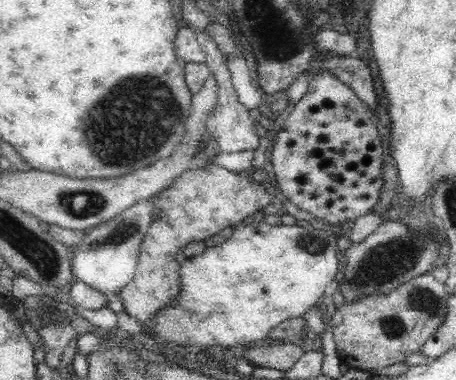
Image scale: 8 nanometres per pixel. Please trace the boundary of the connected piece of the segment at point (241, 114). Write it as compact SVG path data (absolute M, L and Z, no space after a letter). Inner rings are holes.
M182 18L182 23L178 24L180 24L180 28L190 27L190 29L193 30L194 37L200 44L202 51L205 53L205 63L218 83L218 106L214 108L214 114L211 116L211 120L207 125L208 127L212 127L212 131L214 131L214 140L218 143L222 152L248 152L249 150L255 150L258 147L259 142L259 138L256 135L256 129L254 128L250 113L238 100L235 88L231 81L231 74L229 73L226 63L224 63L223 55L218 51L216 44L208 37L208 34L204 29L200 30L199 28L194 28L191 24L187 23L188 21Z

